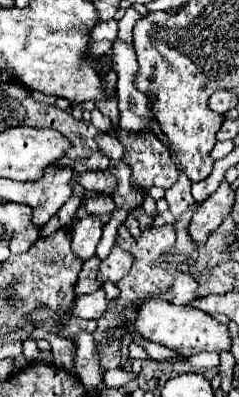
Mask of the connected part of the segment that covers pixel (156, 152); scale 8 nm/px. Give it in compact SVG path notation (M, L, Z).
M118 130L118 140L124 144L124 162L132 168L132 186L170 188L178 180L178 166L152 132Z

